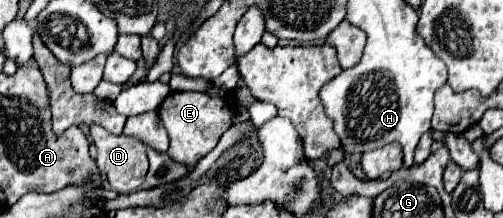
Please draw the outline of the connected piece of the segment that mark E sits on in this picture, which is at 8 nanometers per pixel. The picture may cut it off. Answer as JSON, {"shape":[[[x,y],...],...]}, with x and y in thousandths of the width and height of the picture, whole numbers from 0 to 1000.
{"shape":[[[342,422],[314,495],[314,523],[338,624],[334,716],[346,743],[366,743],[370,761],[386,761],[398,725],[406,725],[433,661],[445,596],[461,578],[461,523],[449,468],[406,422]]]}

